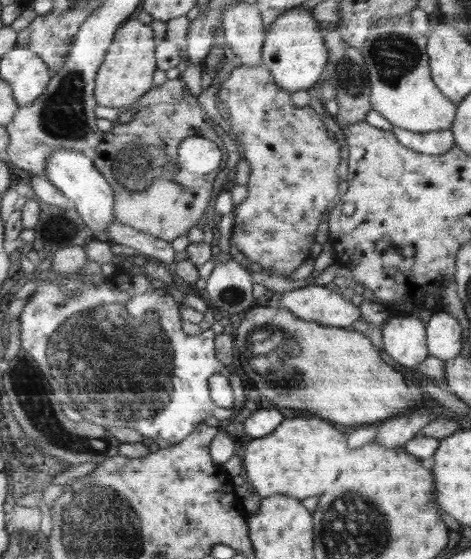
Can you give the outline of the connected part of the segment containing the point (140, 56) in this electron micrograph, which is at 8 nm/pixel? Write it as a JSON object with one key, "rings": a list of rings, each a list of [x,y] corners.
{"rings":[[[138,19],[126,22],[116,32],[105,60],[98,69],[96,88],[93,90],[97,104],[119,108],[125,104],[133,104],[134,100],[146,94],[152,88],[152,72],[156,72],[157,58],[154,58],[154,48],[153,29],[150,26],[142,24]]]}

